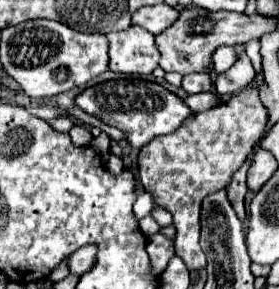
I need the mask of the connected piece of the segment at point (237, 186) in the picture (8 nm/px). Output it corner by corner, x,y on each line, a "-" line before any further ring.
245,163
245,167
241,167
241,171
237,171
237,175
233,177
233,183
229,183
227,191
229,191
229,201
233,203
235,211
237,211
237,217
247,223
247,215
245,215
245,205
243,205
243,199
245,199
245,193
247,193
247,183
245,183
245,175
247,175
247,169
249,169
249,163

